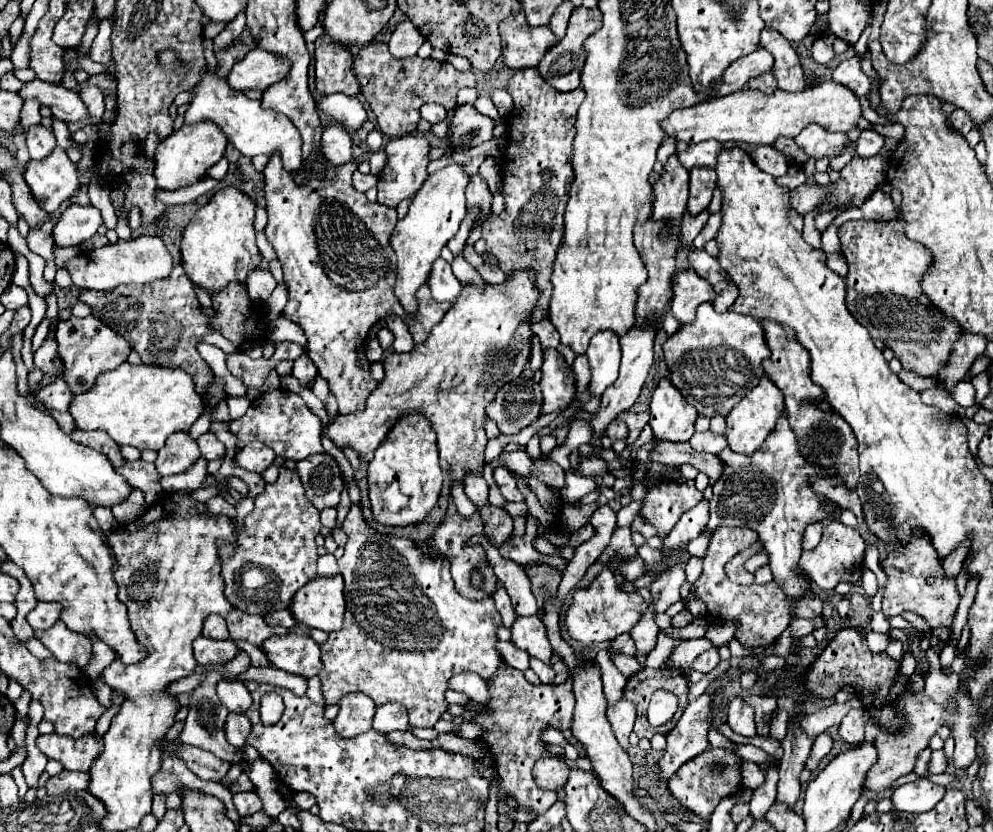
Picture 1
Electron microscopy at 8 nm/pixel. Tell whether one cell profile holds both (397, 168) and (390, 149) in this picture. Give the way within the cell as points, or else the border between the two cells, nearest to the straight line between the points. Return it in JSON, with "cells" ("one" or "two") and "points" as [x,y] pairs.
{"cells":"one","points":[[401,152]]}

